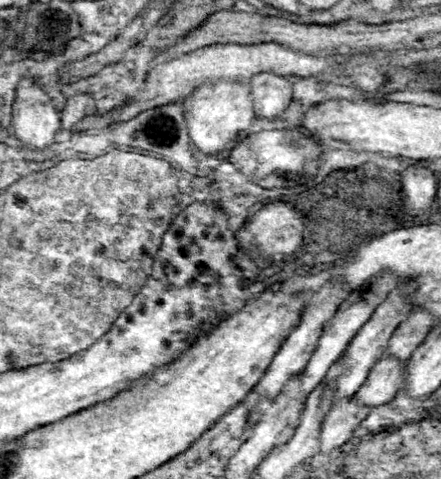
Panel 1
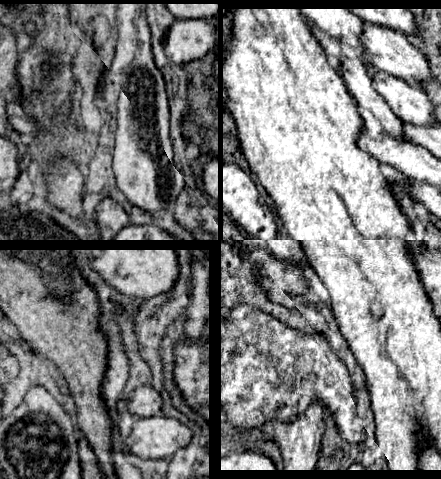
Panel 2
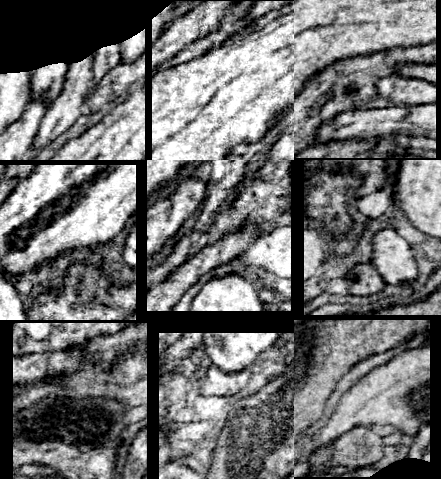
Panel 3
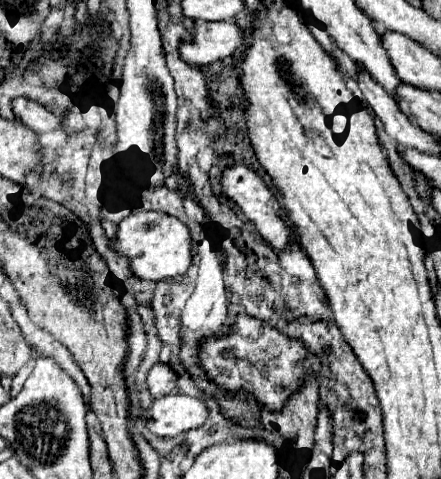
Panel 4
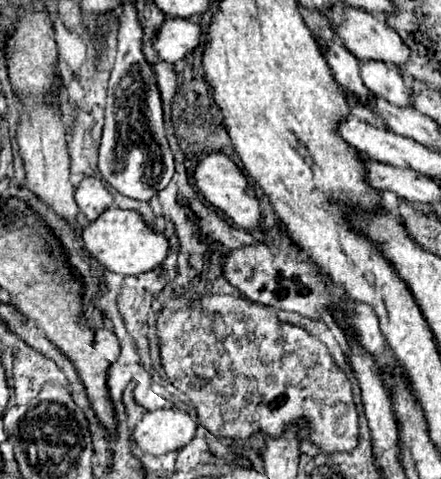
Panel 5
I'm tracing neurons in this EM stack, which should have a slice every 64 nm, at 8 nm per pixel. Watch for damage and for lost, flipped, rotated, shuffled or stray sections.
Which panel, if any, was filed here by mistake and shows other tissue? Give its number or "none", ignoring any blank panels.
none

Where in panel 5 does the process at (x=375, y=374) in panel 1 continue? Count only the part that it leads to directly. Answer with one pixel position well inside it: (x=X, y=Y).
(x=384, y=81)

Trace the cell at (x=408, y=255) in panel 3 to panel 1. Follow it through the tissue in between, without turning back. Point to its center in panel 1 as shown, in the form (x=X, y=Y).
(x=36, y=120)

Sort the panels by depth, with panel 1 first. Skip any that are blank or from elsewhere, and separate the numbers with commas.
1, 5, 2, 4, 3

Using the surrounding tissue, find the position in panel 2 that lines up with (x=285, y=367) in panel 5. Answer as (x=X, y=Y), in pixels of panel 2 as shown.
(x=300, y=373)

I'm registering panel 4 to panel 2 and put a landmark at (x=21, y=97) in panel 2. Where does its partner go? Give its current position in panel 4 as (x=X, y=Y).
(x=19, y=85)

